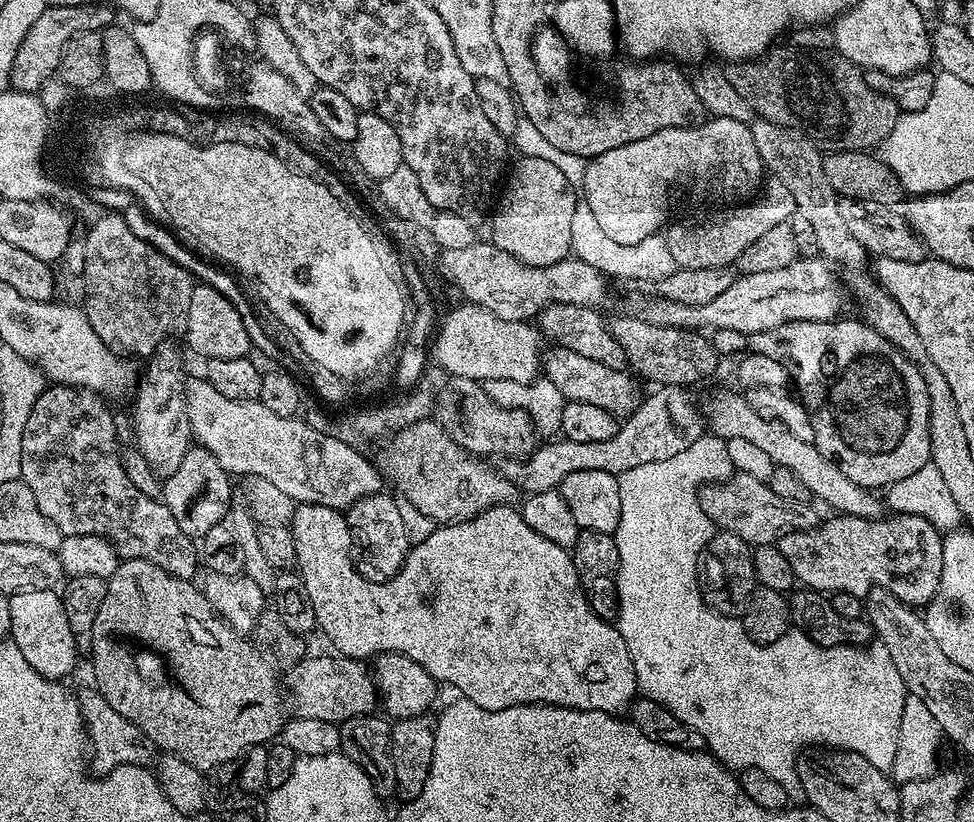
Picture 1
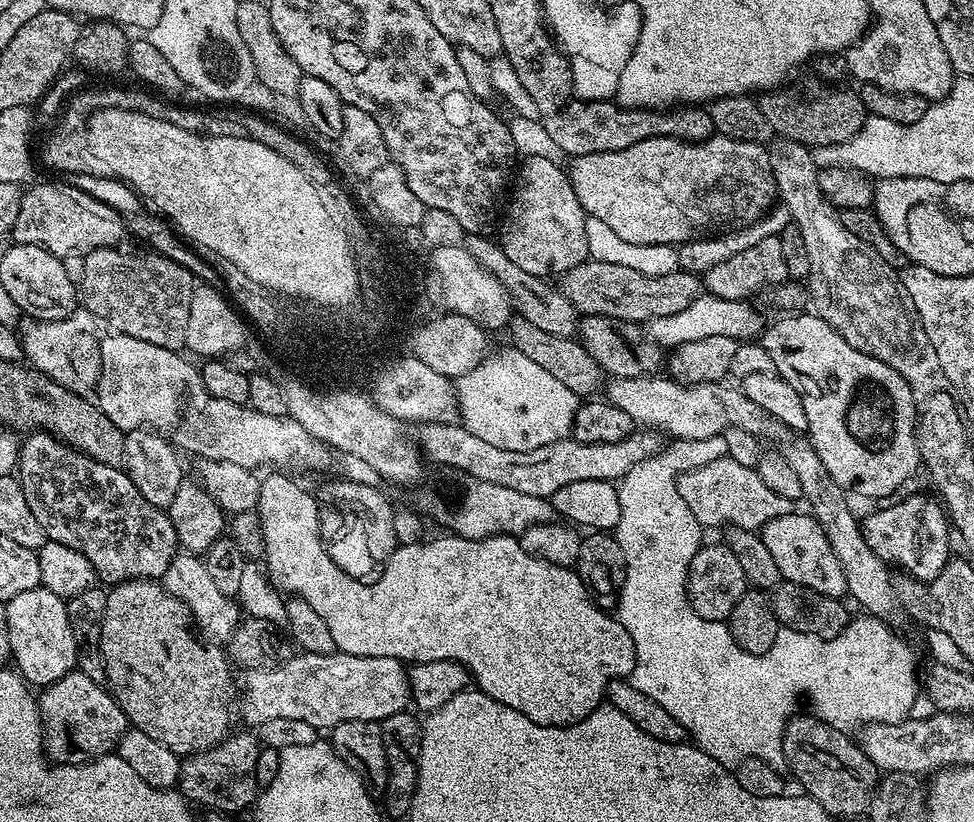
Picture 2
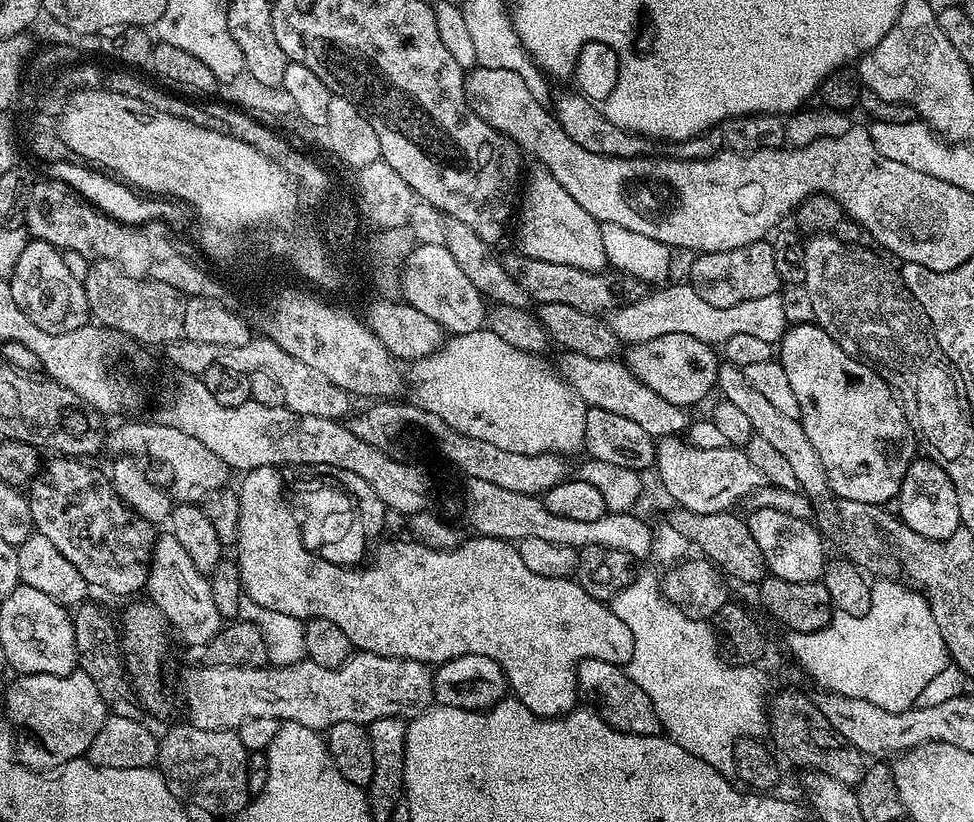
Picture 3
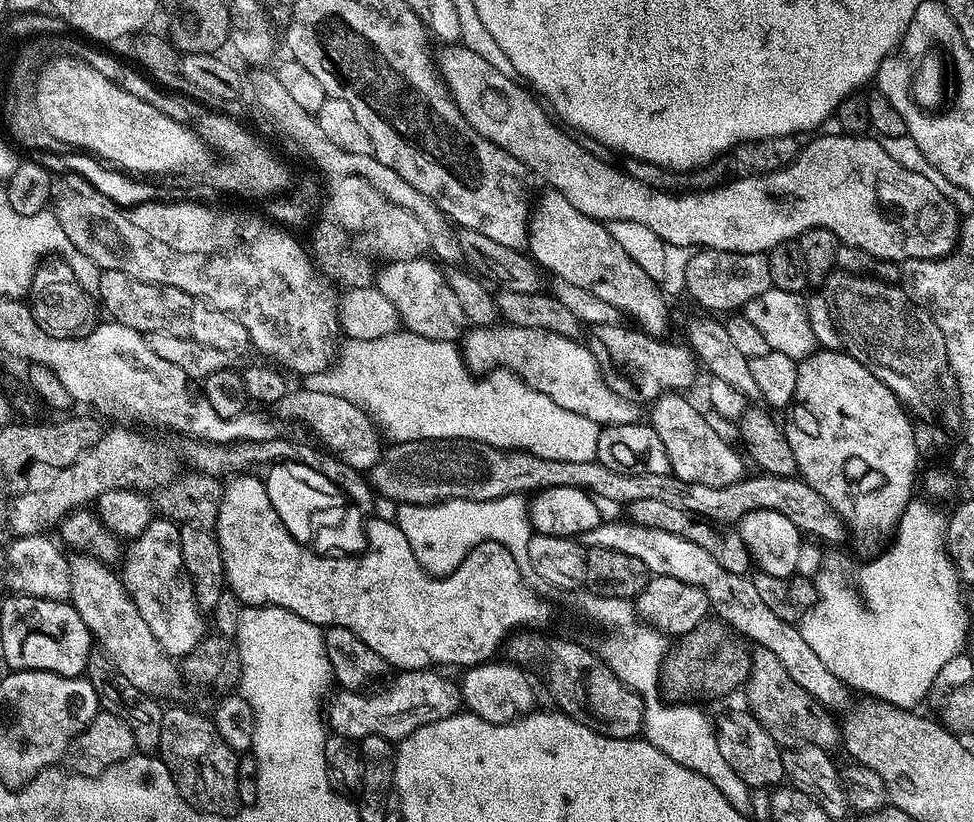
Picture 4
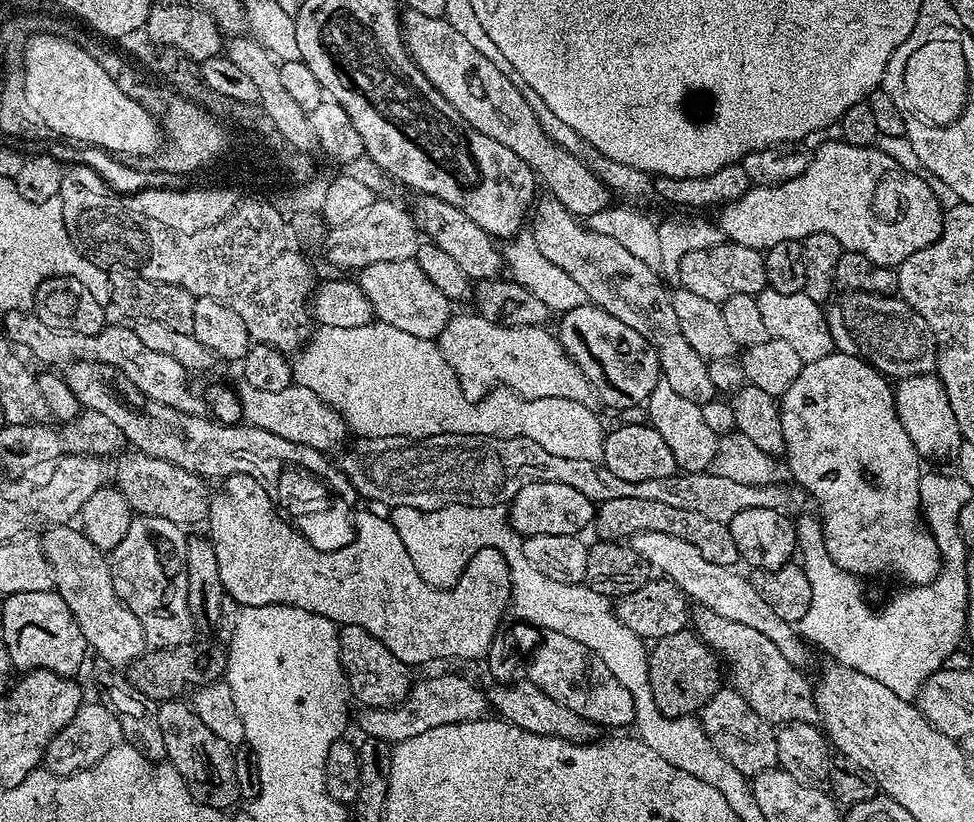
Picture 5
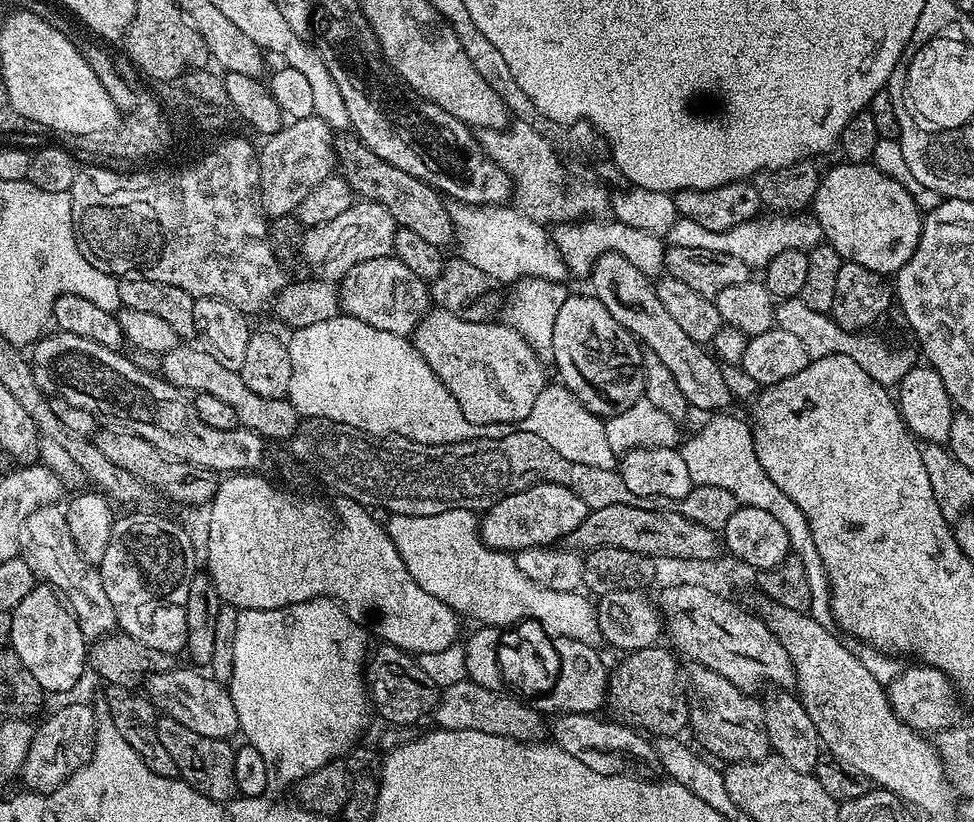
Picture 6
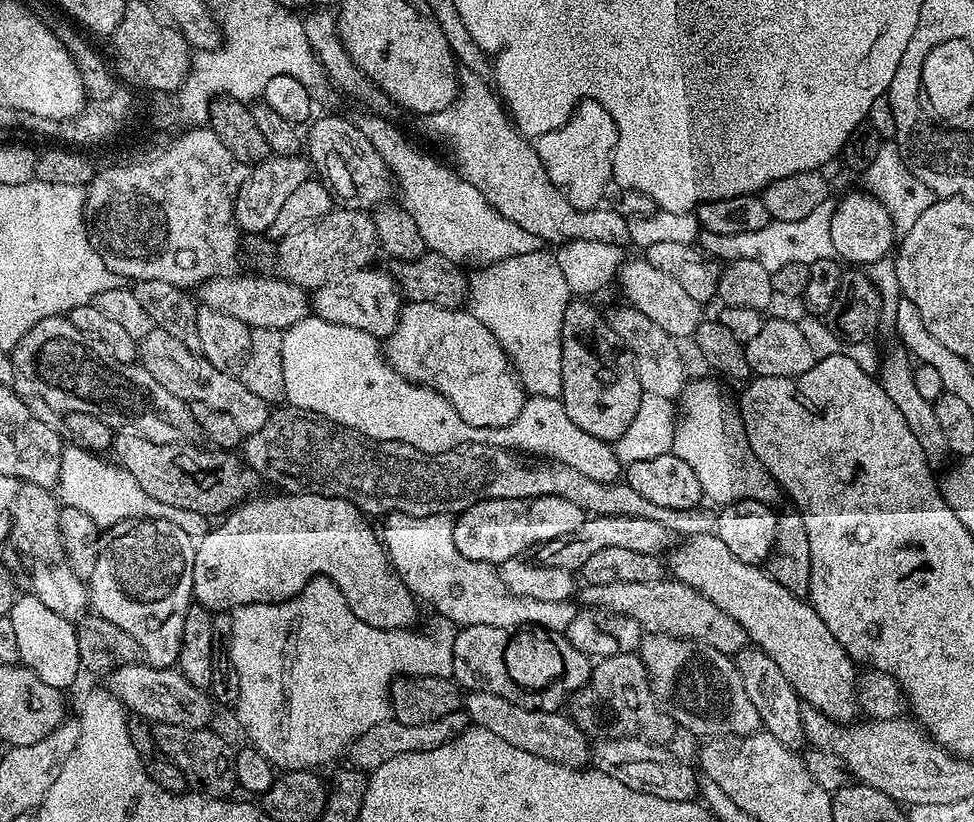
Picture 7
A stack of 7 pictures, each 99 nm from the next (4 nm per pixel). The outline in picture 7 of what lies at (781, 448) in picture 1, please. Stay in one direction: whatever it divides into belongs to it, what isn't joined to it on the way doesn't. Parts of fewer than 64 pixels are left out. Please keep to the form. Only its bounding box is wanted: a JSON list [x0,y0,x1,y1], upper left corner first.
[382,302,526,428]

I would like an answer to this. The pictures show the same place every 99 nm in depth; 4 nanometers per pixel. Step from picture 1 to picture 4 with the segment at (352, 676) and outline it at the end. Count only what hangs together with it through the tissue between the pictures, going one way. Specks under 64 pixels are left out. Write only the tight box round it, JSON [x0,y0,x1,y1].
[70,555,461,742]

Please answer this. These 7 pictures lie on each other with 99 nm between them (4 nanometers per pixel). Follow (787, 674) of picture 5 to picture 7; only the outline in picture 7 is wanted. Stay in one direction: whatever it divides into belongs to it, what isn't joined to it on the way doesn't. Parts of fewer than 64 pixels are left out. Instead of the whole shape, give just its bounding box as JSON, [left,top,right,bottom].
[582,578,750,657]

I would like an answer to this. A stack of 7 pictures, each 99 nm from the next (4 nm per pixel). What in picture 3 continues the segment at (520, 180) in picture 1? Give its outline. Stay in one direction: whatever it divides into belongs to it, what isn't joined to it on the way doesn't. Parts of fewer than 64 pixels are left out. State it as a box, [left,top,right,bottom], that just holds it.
[518,165,608,270]

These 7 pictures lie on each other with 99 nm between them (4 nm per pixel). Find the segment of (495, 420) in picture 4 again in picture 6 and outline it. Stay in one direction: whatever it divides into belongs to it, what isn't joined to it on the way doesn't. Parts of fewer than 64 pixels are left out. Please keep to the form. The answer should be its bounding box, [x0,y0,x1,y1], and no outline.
[286,314,618,470]

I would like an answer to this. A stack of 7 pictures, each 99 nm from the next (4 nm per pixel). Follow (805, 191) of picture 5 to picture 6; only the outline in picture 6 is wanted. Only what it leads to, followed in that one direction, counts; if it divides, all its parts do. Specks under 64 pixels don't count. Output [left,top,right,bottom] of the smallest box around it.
[810,162,922,274]

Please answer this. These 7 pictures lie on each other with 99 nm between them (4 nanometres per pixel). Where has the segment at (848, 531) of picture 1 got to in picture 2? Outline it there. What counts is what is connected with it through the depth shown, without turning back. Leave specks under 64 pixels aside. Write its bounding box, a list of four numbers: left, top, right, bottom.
[758,495,954,598]

